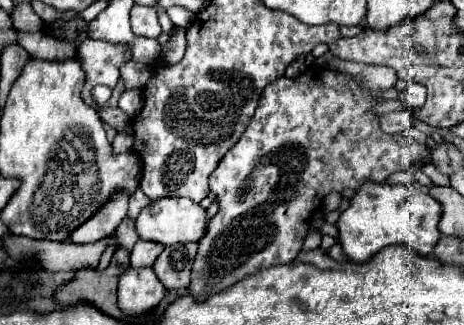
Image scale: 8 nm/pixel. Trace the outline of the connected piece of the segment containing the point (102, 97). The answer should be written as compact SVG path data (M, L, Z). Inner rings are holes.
M96 85L96 87L92 89L92 99L94 99L94 103L96 103L98 107L102 107L102 105L108 103L110 93L112 93L110 87L106 87L106 85Z

